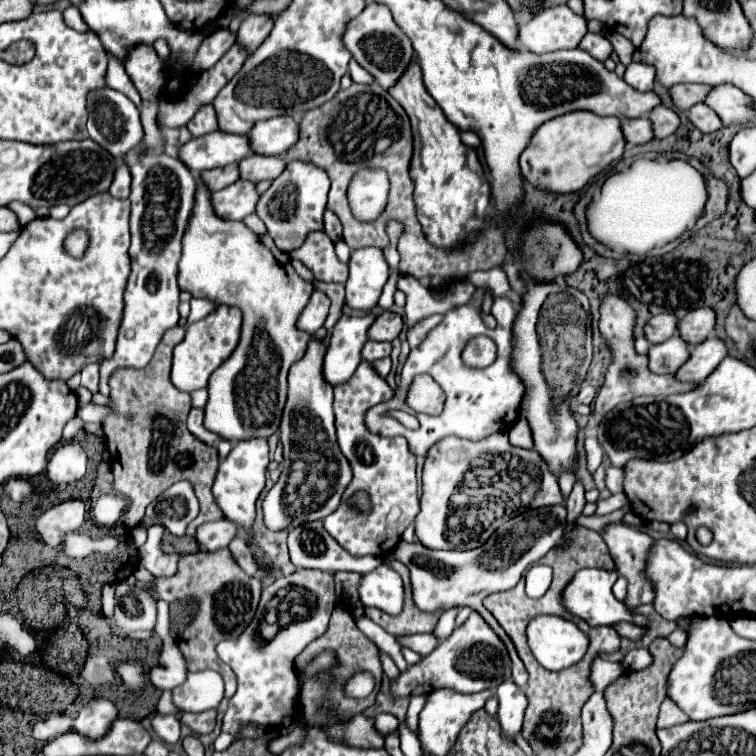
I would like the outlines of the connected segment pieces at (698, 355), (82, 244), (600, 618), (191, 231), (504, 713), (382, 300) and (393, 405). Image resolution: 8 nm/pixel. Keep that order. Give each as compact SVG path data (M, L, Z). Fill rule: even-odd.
M707 338L705 342L691 348L687 362L675 372L679 382L703 382L727 356L727 348L719 338Z
M81 228L71 230L71 232L67 234L65 242L63 242L65 252L71 254L71 256L75 256L75 258L81 258L81 256L85 254L87 246L89 246L89 236L87 236L87 232L81 230Z
M585 568L581 572L577 572L573 576L573 580L565 586L563 590L563 608L585 620L589 626L603 626L603 624L615 624L619 620L625 620L625 622L633 622L633 624L647 624L647 618L645 616L637 616L635 612L627 612L623 608L623 602L615 600L611 588L615 584L615 580L619 578L617 570L599 570L599 568Z
M199 184L195 208L183 234L183 256L179 260L179 288L191 292L195 298L207 298L215 304L237 306L243 312L243 336L239 348L225 360L211 376L207 384L209 400L205 404L203 426L229 442L241 442L251 438L269 438L279 430L283 408L287 402L287 372L293 362L303 358L311 334L297 328L297 318L309 302L313 284L303 280L291 267L288 253L281 252L273 240L253 234L243 222L219 220L211 212L207 192Z
M505 680L497 688L497 720L501 724L501 732L505 740L515 740L515 736L521 732L523 724L523 712L527 708L527 698L523 696L521 688L513 684L511 680Z
M391 272L387 284L383 286L383 292L381 292L381 296L379 296L379 302L377 302L377 306L379 306L381 310L393 306L393 292L397 290L397 280L399 280L399 272Z
M477 290L475 296L471 298L471 302L451 308L447 312L447 316L443 318L443 322L439 326L435 326L427 334L427 338L409 352L409 358L401 370L401 384L395 390L393 400L377 404L365 412L365 424L367 428L371 428L371 432L375 432L379 436L403 436L403 438L407 438L409 450L415 456L427 456L429 448L447 436L459 436L465 440L483 440L495 432L507 432L511 428L511 424L515 424L515 420L519 418L519 400L523 394L523 382L509 368L511 366L509 364L511 362L511 324L517 316L517 310L511 306L511 302L507 298L495 298L497 300L497 328L491 330L483 324L481 316L479 316L481 298L483 298L483 290ZM479 334L489 336L497 344L497 360L487 368L469 368L463 364L461 352L463 352L463 346L473 336L479 336ZM423 372L435 374L437 384L441 384L441 388L447 394L445 408L439 416L411 412L411 408L405 404L407 384L411 382L411 378L415 374L423 374ZM383 410L409 412L419 420L419 428L409 430L399 420L393 420L393 418L383 420L381 418Z

